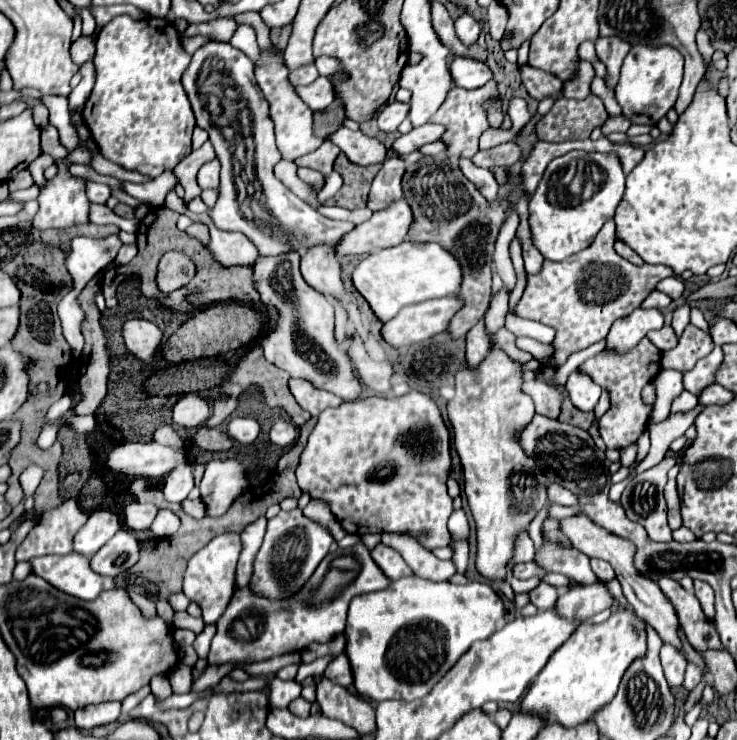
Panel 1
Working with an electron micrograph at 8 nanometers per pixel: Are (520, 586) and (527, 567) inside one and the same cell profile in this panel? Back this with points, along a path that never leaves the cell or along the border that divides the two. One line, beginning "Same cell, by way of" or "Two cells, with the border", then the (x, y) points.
Two cells, with the border (512, 574), (516, 577), (516, 579), (520, 580), (528, 580), (536, 576), (538, 576), (541, 580)

